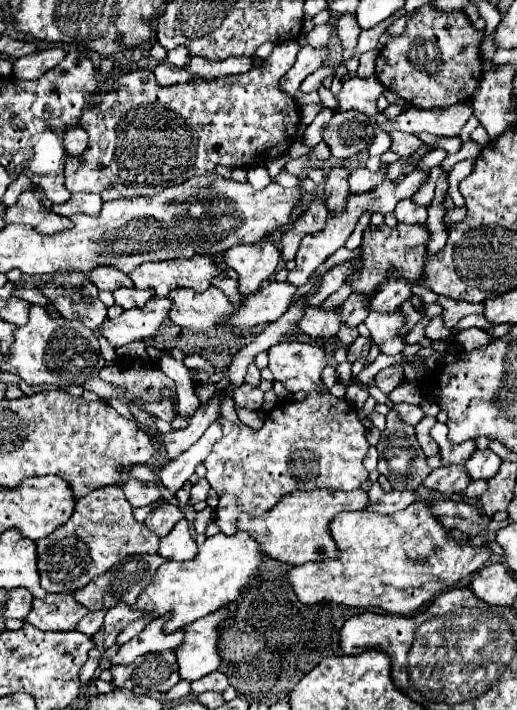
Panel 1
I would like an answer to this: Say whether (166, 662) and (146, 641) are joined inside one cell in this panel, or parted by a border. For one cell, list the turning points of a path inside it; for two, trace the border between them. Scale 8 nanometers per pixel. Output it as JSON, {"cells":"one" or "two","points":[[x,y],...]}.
{"cells":"two","points":[[111,665],[132,664],[139,656],[147,655],[148,653],[153,652],[164,652],[167,650],[176,649]]}

